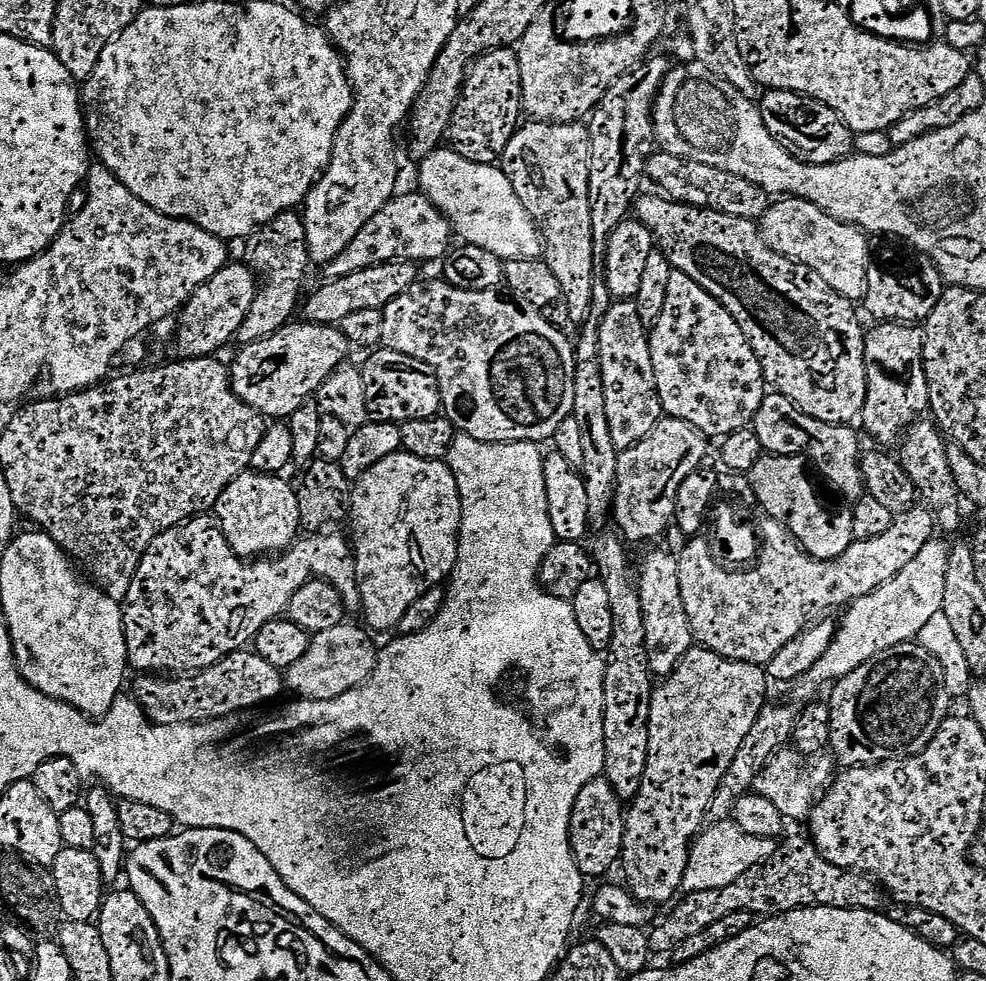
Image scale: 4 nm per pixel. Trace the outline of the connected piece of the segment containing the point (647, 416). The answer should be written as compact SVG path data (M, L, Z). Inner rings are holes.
M635 299L613 302L600 323L598 342L606 415L614 446L619 450L642 442L665 415L658 398L658 382L654 382L654 362L650 358L648 333L649 329L642 318L638 318Z

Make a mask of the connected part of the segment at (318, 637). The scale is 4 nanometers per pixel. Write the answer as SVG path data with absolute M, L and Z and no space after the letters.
M345 622L333 626L330 630L317 632L309 639L306 654L302 654L302 658L298 658L298 662L294 662L286 670L286 688L289 693L293 692L293 697L302 700L333 700L350 690L360 688L372 677L378 655L378 644L372 641L373 633L367 627L357 624Z

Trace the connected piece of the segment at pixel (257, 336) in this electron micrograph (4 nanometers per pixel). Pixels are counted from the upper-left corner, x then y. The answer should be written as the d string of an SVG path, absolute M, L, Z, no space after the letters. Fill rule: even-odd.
M299 211L283 212L270 222L263 224L257 232L246 237L248 244L247 263L258 277L254 303L250 311L238 326L235 343L243 346L262 342L262 338L270 338L270 334L278 334L287 324L293 323L295 314L302 304L304 275L310 269L308 247L306 246L306 226L304 217Z

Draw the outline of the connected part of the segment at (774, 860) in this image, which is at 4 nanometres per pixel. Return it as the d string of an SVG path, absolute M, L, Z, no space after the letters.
M807 835L790 836L777 843L774 854L770 854L766 862L750 866L750 870L746 870L742 878L730 882L730 886L681 895L671 905L672 913L661 924L651 925L648 941L653 953L671 954L693 934L699 934L706 926L735 912L750 912L767 918L795 908L865 908L878 912L885 907L886 893L879 880L866 872L857 872L855 868L834 866Z

